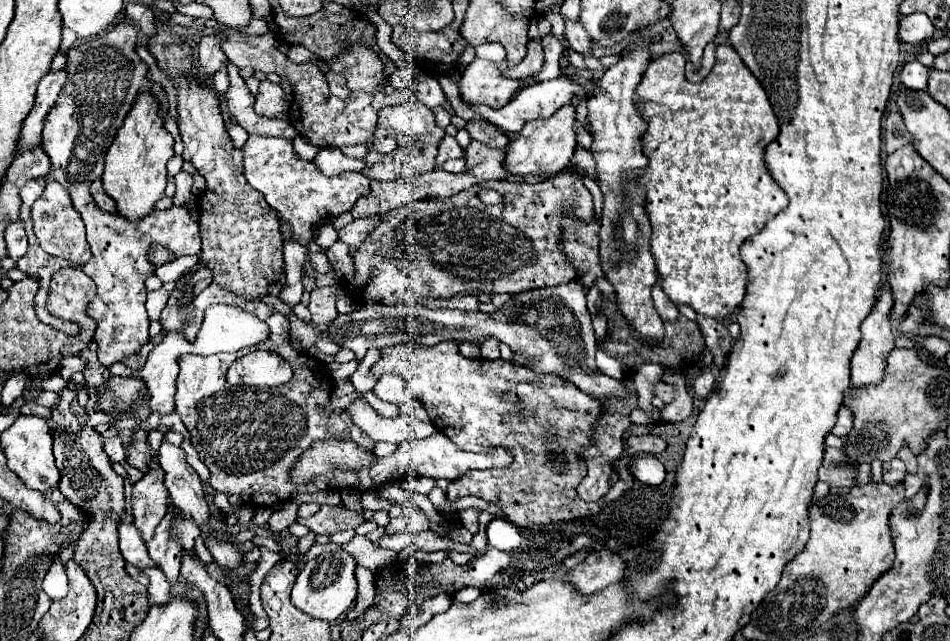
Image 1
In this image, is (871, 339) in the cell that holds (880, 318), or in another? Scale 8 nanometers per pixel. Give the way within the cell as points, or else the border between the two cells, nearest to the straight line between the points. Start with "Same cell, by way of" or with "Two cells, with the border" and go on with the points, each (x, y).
Same cell, by way of (873, 329)

